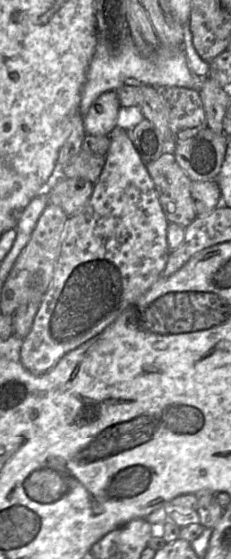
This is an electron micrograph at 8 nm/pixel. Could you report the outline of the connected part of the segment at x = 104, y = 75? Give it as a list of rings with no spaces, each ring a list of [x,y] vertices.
[[[98,40],[92,58],[87,66],[79,101],[79,113],[84,117],[91,104],[103,93],[117,90],[123,85],[149,85],[156,88],[185,87],[195,89],[195,79],[188,67],[182,48],[160,46],[151,56],[143,56],[133,41],[119,47],[106,45]]]

